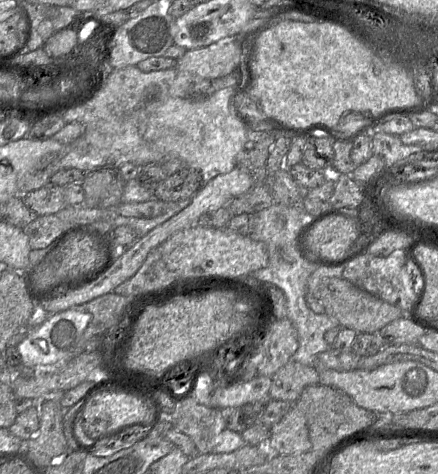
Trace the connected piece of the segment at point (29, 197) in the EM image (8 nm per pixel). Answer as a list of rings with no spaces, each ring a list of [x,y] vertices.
[[[50,182],[40,189],[19,196],[23,204],[38,216],[56,214],[67,206],[64,189]]]

